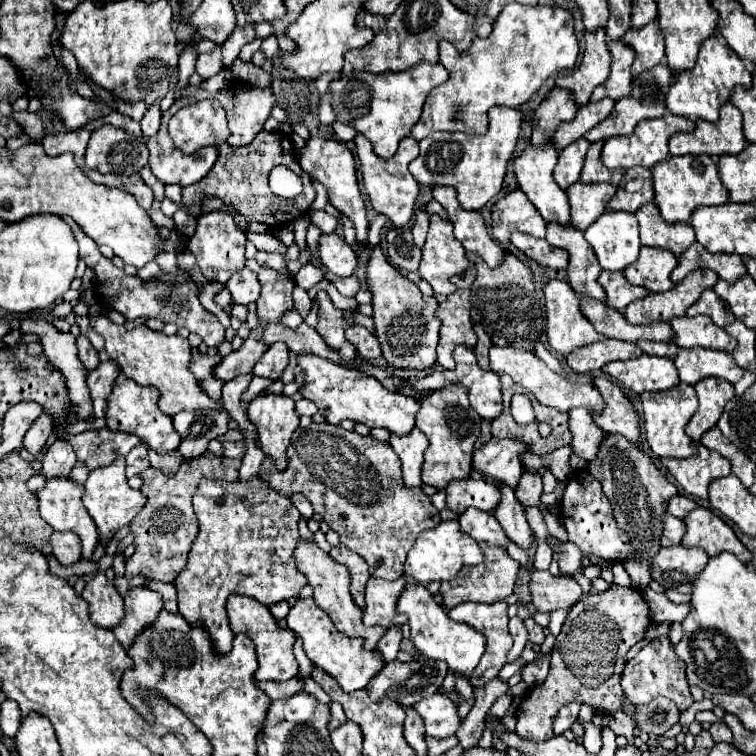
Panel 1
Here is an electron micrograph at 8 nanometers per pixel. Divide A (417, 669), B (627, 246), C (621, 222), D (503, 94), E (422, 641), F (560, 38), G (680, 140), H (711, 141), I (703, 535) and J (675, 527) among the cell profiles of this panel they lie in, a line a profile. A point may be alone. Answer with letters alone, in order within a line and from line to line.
A
B C
D F
E
G H
I
J

